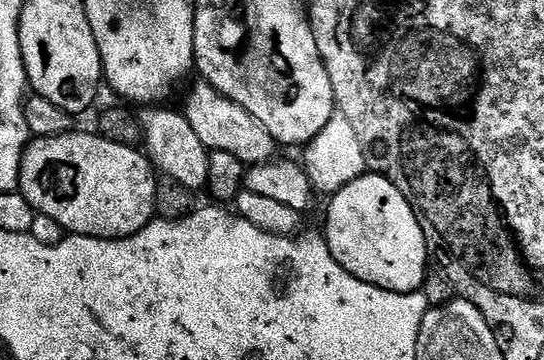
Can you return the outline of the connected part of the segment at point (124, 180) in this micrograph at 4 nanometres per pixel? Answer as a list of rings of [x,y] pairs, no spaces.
[[[80,129],[68,131],[66,135],[59,137],[34,138],[21,158],[19,190],[38,215],[46,215],[59,221],[59,225],[63,225],[69,235],[125,239],[139,233],[155,218],[159,179],[148,154],[140,150],[137,152],[125,143],[128,142],[118,141],[101,133],[88,135]]]

